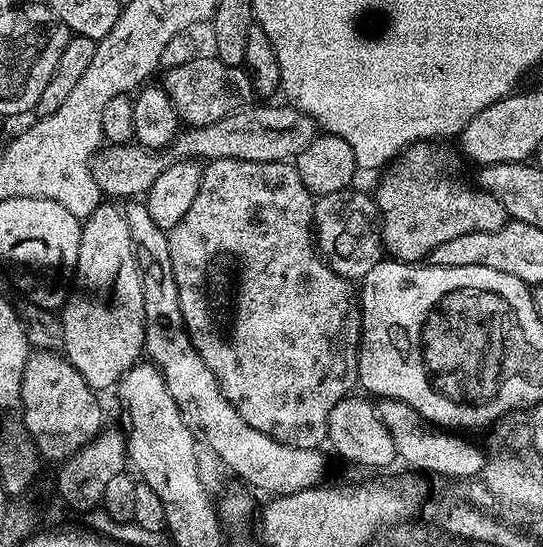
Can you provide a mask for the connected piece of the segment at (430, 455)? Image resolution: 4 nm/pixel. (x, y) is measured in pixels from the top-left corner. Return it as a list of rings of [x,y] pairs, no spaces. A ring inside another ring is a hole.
[[[381,399],[376,404],[376,409],[383,425],[387,425],[387,429],[395,441],[398,460],[409,466],[406,468],[416,469],[418,472],[426,471],[426,473],[421,472],[426,476],[446,475],[449,481],[472,480],[484,472],[486,452],[482,448],[480,451],[469,440],[472,438],[462,437],[452,430],[442,429],[428,423],[422,415],[415,413],[415,409],[411,409],[411,405],[407,405],[403,401]]]

